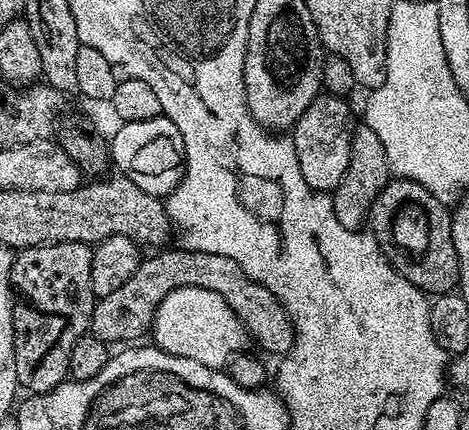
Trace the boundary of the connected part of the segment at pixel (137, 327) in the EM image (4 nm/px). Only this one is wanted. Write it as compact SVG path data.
M168 249L157 250L153 259L141 258L134 277L130 277L130 281L126 281L122 289L114 289L114 293L106 293L97 298L96 307L92 310L91 334L109 345L120 343L123 339L139 340L136 339L139 335L149 334L158 305L167 295L174 293L174 289L201 287L214 289L214 293L218 293L228 302L230 309L248 328L254 343L261 347L261 352L269 351L275 357L283 357L289 351L296 339L292 318L288 316L288 311L280 304L279 299L274 297L274 293L251 279L242 269L242 265L238 265L238 261L230 261L228 255L205 251L164 250Z

